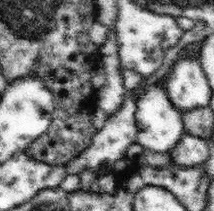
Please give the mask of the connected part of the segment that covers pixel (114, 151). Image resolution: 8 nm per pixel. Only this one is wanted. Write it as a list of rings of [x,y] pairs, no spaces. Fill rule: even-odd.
[[[127,92],[121,110],[116,114],[105,114],[104,126],[93,135],[92,145],[72,160],[72,171],[79,173],[84,167],[102,171],[126,158],[128,148],[137,143],[136,111],[134,93]]]

